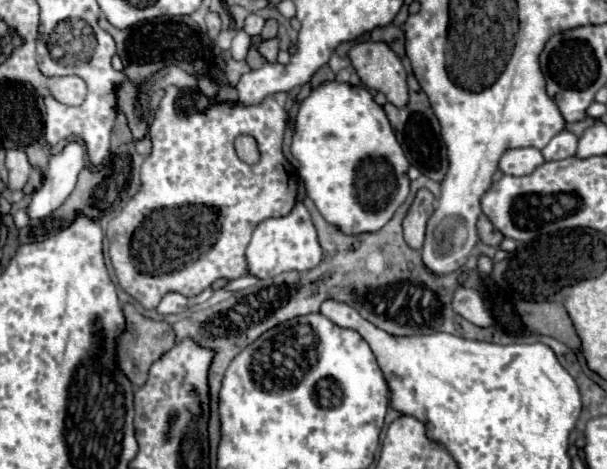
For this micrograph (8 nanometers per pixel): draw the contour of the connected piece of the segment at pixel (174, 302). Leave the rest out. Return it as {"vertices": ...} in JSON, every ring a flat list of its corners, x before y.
{"vertices":[[172,292,172,294,166,294,166,296,160,300,156,312,162,314,162,316,166,316,166,314,180,314,180,312,186,308,186,304,188,304,188,298,186,298,186,296]]}

